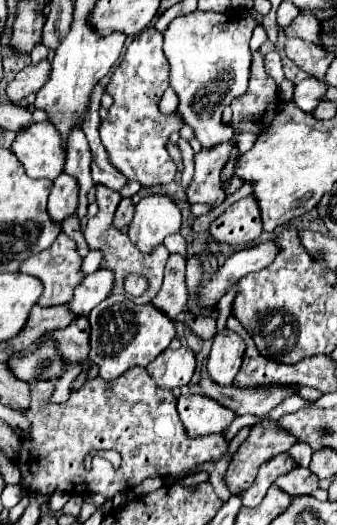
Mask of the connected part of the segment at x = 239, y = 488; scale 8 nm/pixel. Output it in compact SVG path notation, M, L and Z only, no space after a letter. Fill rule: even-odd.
M260 421L258 425L252 427L248 439L240 445L240 449L234 453L228 471L226 471L226 483L232 493L242 493L246 491L256 475L258 467L270 459L272 455L286 453L298 439L280 429L278 421Z

